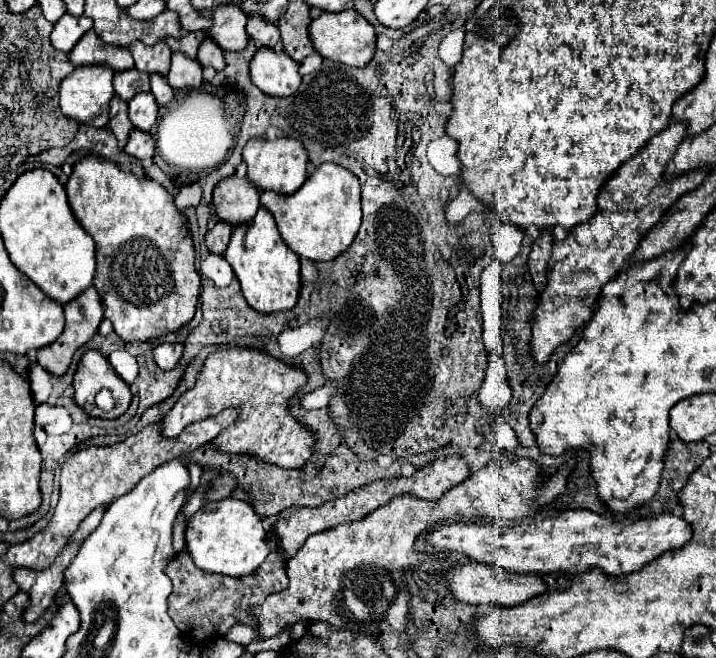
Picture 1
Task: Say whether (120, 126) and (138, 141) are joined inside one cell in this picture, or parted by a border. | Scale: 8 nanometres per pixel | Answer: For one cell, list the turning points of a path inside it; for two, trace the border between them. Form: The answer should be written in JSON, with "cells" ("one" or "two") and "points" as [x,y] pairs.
{"cells":"two","points":[[124,148],[127,145],[130,131],[132,131],[134,127]]}

